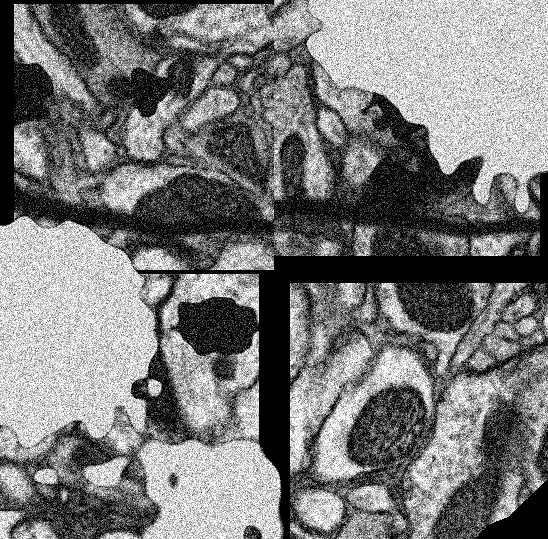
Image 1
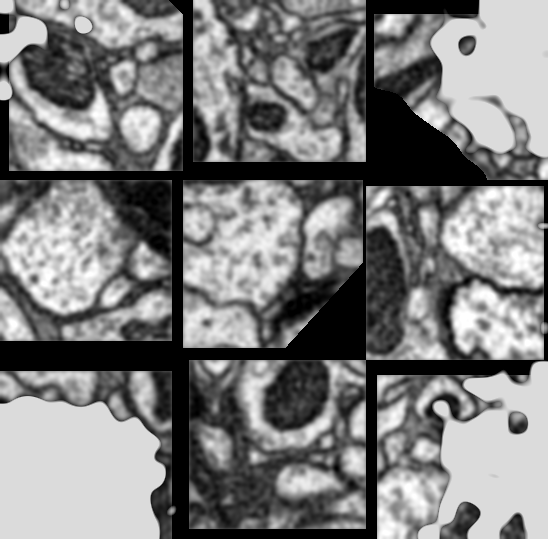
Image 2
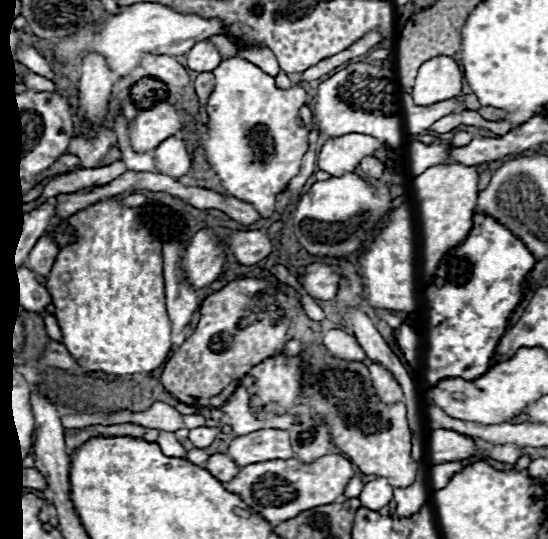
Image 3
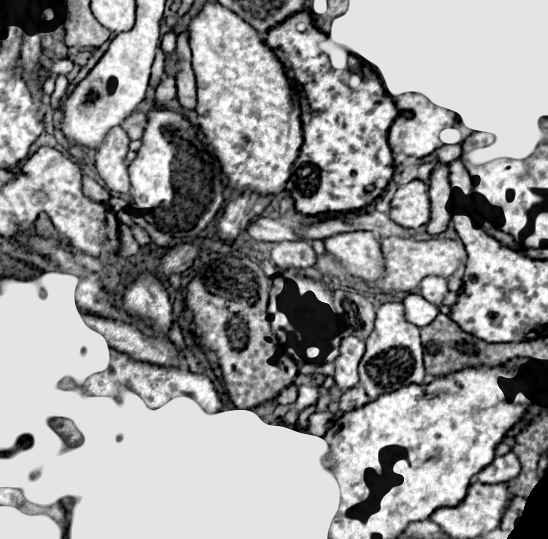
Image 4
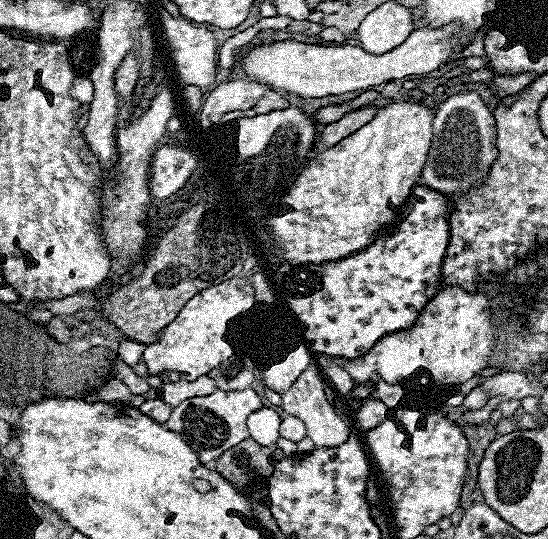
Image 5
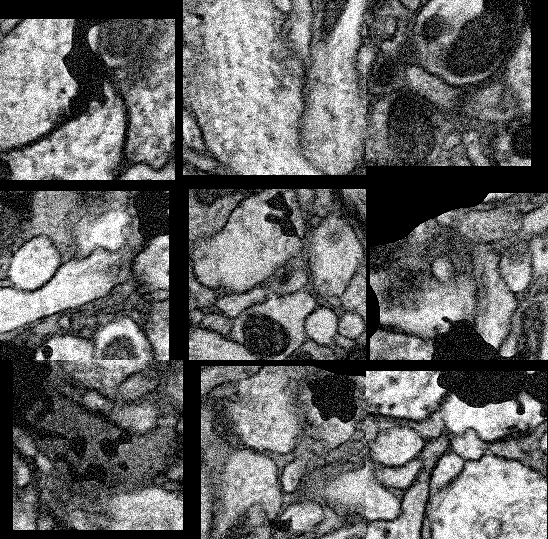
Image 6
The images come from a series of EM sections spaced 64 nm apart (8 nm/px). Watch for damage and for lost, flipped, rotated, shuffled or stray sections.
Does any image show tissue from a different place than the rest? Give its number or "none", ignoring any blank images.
none

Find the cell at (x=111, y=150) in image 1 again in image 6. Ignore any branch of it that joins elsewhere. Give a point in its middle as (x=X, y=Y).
(x=351, y=326)

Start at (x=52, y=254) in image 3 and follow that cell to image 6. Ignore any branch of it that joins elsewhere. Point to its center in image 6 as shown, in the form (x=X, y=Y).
(x=192, y=137)

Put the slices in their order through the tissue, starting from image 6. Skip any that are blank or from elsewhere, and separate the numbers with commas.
6, 5, 4, 3, 2, 1

